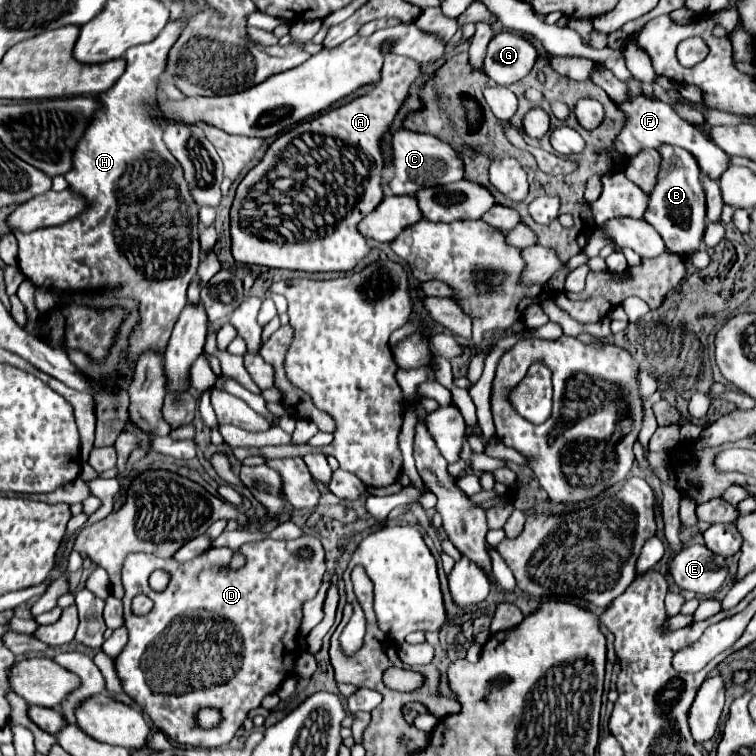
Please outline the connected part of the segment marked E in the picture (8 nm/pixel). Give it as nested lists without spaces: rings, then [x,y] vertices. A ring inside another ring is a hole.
[[[690,544],[672,558],[670,576],[678,588],[710,596],[728,578],[728,566],[722,556],[712,554],[704,544]]]

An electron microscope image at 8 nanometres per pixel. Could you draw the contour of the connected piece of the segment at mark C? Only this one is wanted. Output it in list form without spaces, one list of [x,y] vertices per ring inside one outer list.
[[[400,128],[392,132],[390,142],[392,142],[392,166],[394,166],[394,176],[390,180],[392,194],[414,194],[422,186],[440,186],[440,184],[462,180],[464,176],[462,158],[450,148],[450,144],[430,134],[418,134]]]

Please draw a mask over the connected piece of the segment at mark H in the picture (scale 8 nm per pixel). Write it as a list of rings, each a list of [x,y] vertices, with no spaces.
[[[186,18],[168,22],[156,40],[132,46],[126,52],[128,68],[124,76],[98,98],[104,108],[94,116],[84,138],[74,150],[74,168],[64,176],[68,188],[86,200],[86,210],[62,226],[42,228],[30,234],[14,234],[18,240],[18,266],[22,274],[36,286],[48,290],[90,290],[106,288],[114,296],[132,298],[140,304],[140,322],[128,338],[126,360],[134,362],[142,352],[164,354],[174,320],[186,306],[186,288],[200,264],[198,244],[198,206],[192,200],[178,160],[162,142],[160,112],[154,108],[156,82],[166,68],[168,50],[178,40]]]

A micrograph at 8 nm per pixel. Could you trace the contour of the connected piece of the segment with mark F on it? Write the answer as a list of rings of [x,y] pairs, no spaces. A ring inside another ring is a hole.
[[[638,94],[638,96],[630,96],[622,102],[618,102],[616,106],[618,106],[618,110],[624,112],[626,122],[624,122],[620,134],[616,136],[613,146],[616,151],[626,157],[631,158],[646,148],[658,149],[658,146],[662,146],[662,144],[674,144],[674,146],[680,146],[680,148],[692,152],[694,158],[698,160],[702,172],[714,180],[718,180],[720,174],[728,168],[728,156],[718,146],[710,144],[710,140],[706,138],[704,132],[700,132],[698,128],[694,128],[692,124],[682,120],[672,110],[670,104],[666,104],[662,100],[652,100],[644,94]]]

